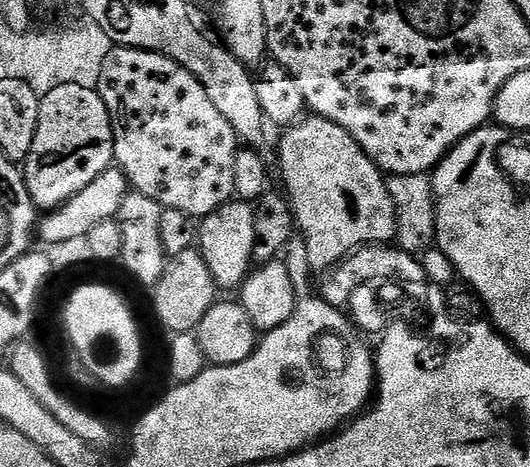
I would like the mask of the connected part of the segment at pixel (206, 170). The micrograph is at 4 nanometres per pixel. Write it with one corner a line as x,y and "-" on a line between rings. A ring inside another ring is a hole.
116,45
106,61
102,61
96,90
110,113
114,141
112,158
128,178
131,190
158,201
165,209
178,209
178,213
186,213
194,221
203,220
222,205
233,202
238,138
230,121
226,121
210,101
198,77
162,53

